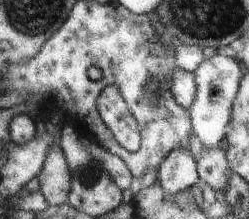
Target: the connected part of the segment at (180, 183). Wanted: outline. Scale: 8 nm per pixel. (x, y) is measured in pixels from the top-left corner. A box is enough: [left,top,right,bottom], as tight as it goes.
[157,147,199,194]

